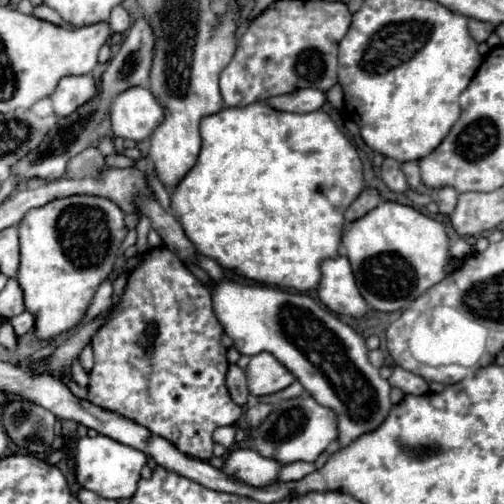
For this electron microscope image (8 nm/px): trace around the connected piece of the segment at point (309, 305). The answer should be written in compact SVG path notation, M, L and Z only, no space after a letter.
M219 281L211 291L217 319L233 339L241 355L271 353L287 367L305 391L323 407L329 407L337 419L339 447L351 445L365 433L375 431L389 415L391 385L381 379L377 367L369 363L365 337L353 327L341 323L327 307L307 295L293 295L273 287L251 287L235 281Z

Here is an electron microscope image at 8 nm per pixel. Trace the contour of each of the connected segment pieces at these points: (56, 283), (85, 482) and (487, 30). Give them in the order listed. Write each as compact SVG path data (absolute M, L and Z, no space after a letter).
M71 195L55 199L43 207L27 211L19 223L19 245L21 245L21 265L19 265L19 285L23 287L23 299L27 311L35 315L35 331L39 339L53 339L63 335L67 329L81 323L87 307L91 305L99 285L109 277L121 241L125 239L123 211L109 199L91 195Z
M97 435L93 439L81 437L77 441L75 463L77 463L75 479L81 487L87 487L89 491L95 491L97 495L107 499L127 499L127 497L133 497L133 493L137 491L141 469L147 463L147 457L133 447L117 443L105 435Z
M469 19L469 33L471 33L471 37L477 43L487 41L487 37L493 33L493 29L495 27L491 23L483 23L483 21L477 21L477 19Z

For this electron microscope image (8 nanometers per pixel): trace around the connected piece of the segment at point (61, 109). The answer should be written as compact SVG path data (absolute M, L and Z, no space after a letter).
M77 75L59 81L59 87L51 95L55 115L67 117L75 113L81 105L91 101L97 93L97 79L93 75Z

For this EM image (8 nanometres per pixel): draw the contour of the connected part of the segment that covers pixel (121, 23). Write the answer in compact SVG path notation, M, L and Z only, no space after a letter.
M121 5L113 7L111 17L109 17L109 25L111 25L111 31L115 31L115 33L123 33L123 31L127 31L127 29L131 27L131 19L129 19L127 9L121 7Z

